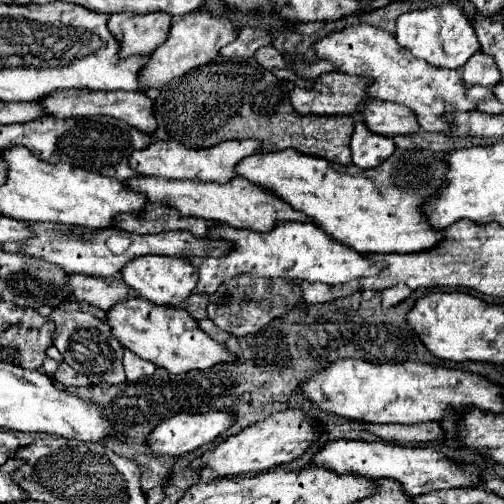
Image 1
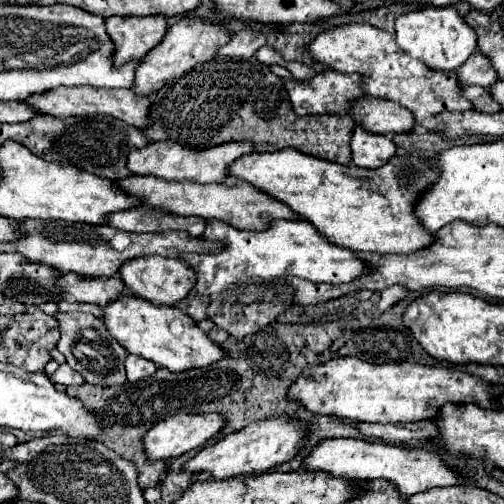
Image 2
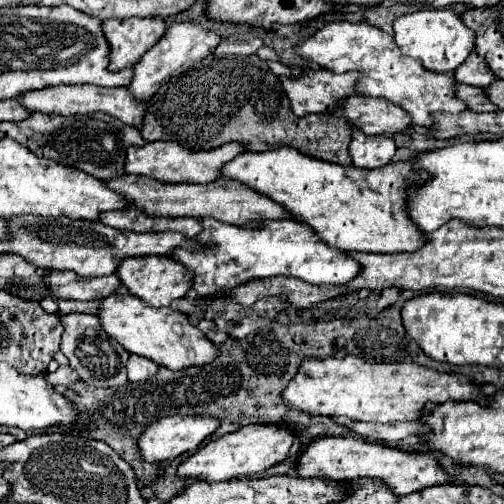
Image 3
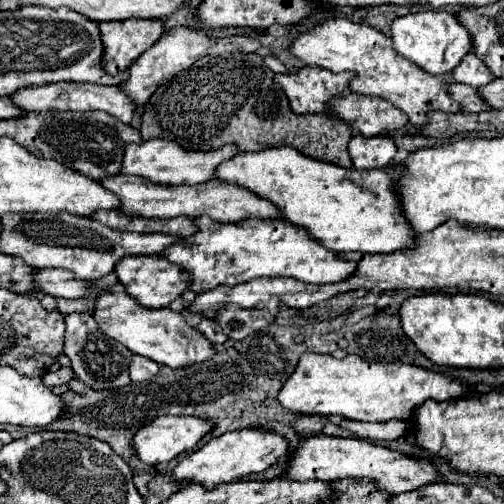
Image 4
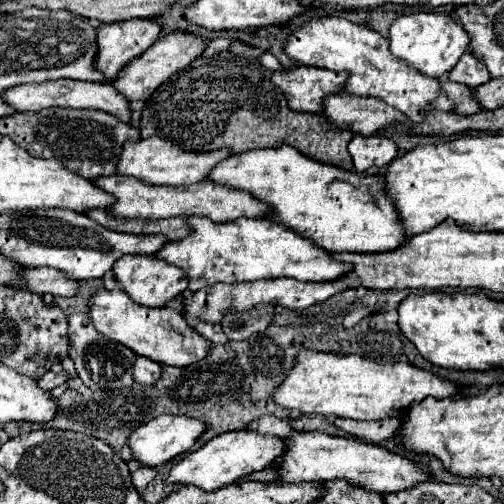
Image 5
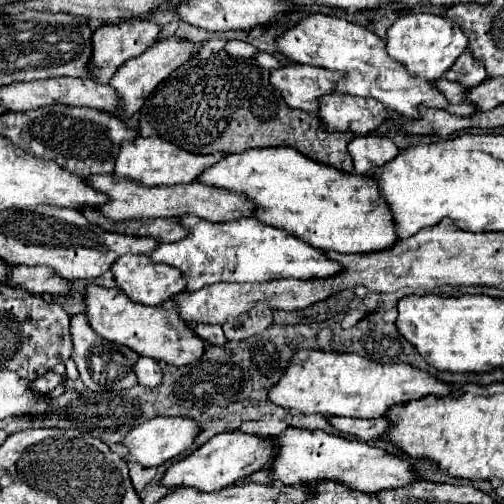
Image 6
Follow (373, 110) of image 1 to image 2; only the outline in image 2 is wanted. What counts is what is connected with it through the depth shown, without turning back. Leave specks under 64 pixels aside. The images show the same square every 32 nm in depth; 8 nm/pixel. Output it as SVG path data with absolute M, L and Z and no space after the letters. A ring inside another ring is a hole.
M364 96L356 100L350 114L372 134L400 134L416 128L414 116L408 112L408 108L380 98Z

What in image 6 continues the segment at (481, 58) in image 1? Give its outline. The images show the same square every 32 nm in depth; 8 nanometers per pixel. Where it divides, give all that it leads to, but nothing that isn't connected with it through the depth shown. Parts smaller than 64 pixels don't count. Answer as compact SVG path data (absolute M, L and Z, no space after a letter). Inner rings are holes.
M468 50L460 56L460 60L456 60L454 68L450 68L444 76L466 88L474 88L474 86L482 84L484 80L488 80L488 72L486 72L484 64L478 62Z

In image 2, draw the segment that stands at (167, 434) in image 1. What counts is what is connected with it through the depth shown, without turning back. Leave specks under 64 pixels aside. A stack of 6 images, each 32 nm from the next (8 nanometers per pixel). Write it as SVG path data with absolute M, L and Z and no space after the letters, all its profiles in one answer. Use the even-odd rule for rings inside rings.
M176 414L150 428L144 436L146 454L150 460L182 456L214 438L224 426L226 416L220 414Z

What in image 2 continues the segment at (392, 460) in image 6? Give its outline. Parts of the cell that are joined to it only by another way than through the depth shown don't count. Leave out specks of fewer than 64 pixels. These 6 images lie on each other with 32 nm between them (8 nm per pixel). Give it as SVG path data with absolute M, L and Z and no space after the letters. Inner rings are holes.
M334 438L324 440L320 446L316 446L310 456L306 458L304 470L322 470L334 476L348 476L348 478L386 478L394 482L404 496L412 496L418 492L426 492L430 488L446 488L446 486L458 486L462 478L458 472L454 472L440 454L432 450L412 450L412 448L400 448L390 446L384 442L366 442L356 438Z

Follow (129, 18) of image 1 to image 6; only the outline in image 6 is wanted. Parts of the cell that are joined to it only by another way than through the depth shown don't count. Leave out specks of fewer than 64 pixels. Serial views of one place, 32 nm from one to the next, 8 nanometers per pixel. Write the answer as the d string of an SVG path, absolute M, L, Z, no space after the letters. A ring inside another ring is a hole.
M128 20L128 22L120 22L120 24L104 24L100 28L94 30L94 52L92 52L92 60L90 60L90 68L92 74L96 76L96 82L100 84L108 84L110 78L114 76L114 72L130 58L140 56L146 48L150 48L156 40L158 40L158 32L160 26L150 22L150 20Z

